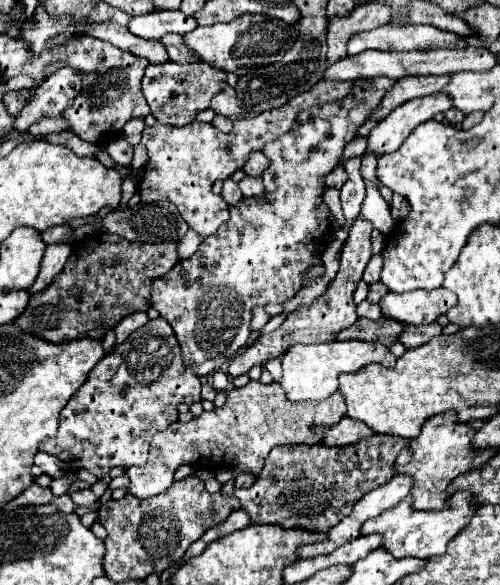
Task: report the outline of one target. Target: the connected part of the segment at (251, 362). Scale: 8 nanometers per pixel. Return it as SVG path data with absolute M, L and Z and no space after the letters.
M358 216L354 220L354 224L350 226L350 232L348 232L350 236L348 236L348 240L346 240L346 244L342 248L342 260L340 260L338 276L328 286L326 294L322 294L310 306L302 306L296 312L292 312L288 316L288 320L278 330L274 330L270 334L262 334L252 346L248 346L242 354L238 354L232 360L232 364L228 366L228 374L230 376L248 374L252 366L264 366L268 360L280 358L294 344L322 344L322 342L332 342L332 340L336 340L336 336L338 336L340 330L352 326L358 320L358 316L356 316L356 304L354 304L352 296L354 296L356 284L362 278L362 272L364 272L368 260L372 258L370 232L372 232L372 222L368 222L366 218Z

